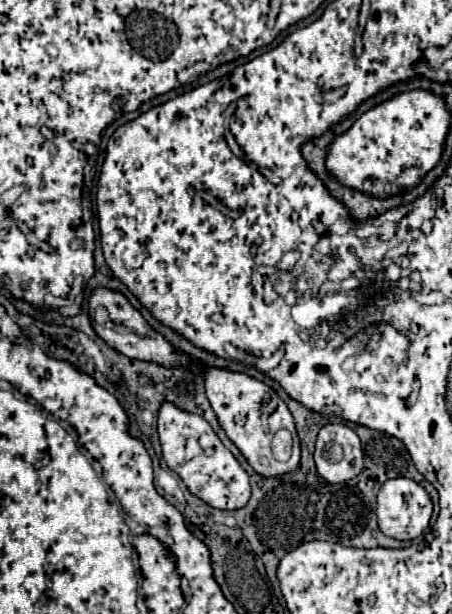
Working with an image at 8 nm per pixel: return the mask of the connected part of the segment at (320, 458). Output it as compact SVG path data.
M341 423L325 425L317 435L315 465L329 483L343 483L363 469L363 451L357 433Z

